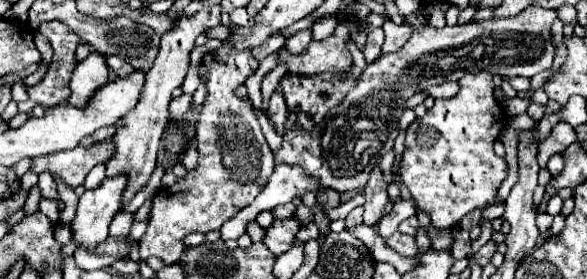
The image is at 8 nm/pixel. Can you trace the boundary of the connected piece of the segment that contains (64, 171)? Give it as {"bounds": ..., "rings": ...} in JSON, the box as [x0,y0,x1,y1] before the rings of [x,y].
{"bounds":[31,140,111,188],"rings":[[[111,140],[93,144],[89,148],[77,146],[73,150],[63,150],[33,158],[31,170],[35,170],[37,174],[43,170],[51,174],[59,174],[71,188],[75,188],[85,182],[85,176],[95,164],[107,162],[107,158],[111,158]]]}

